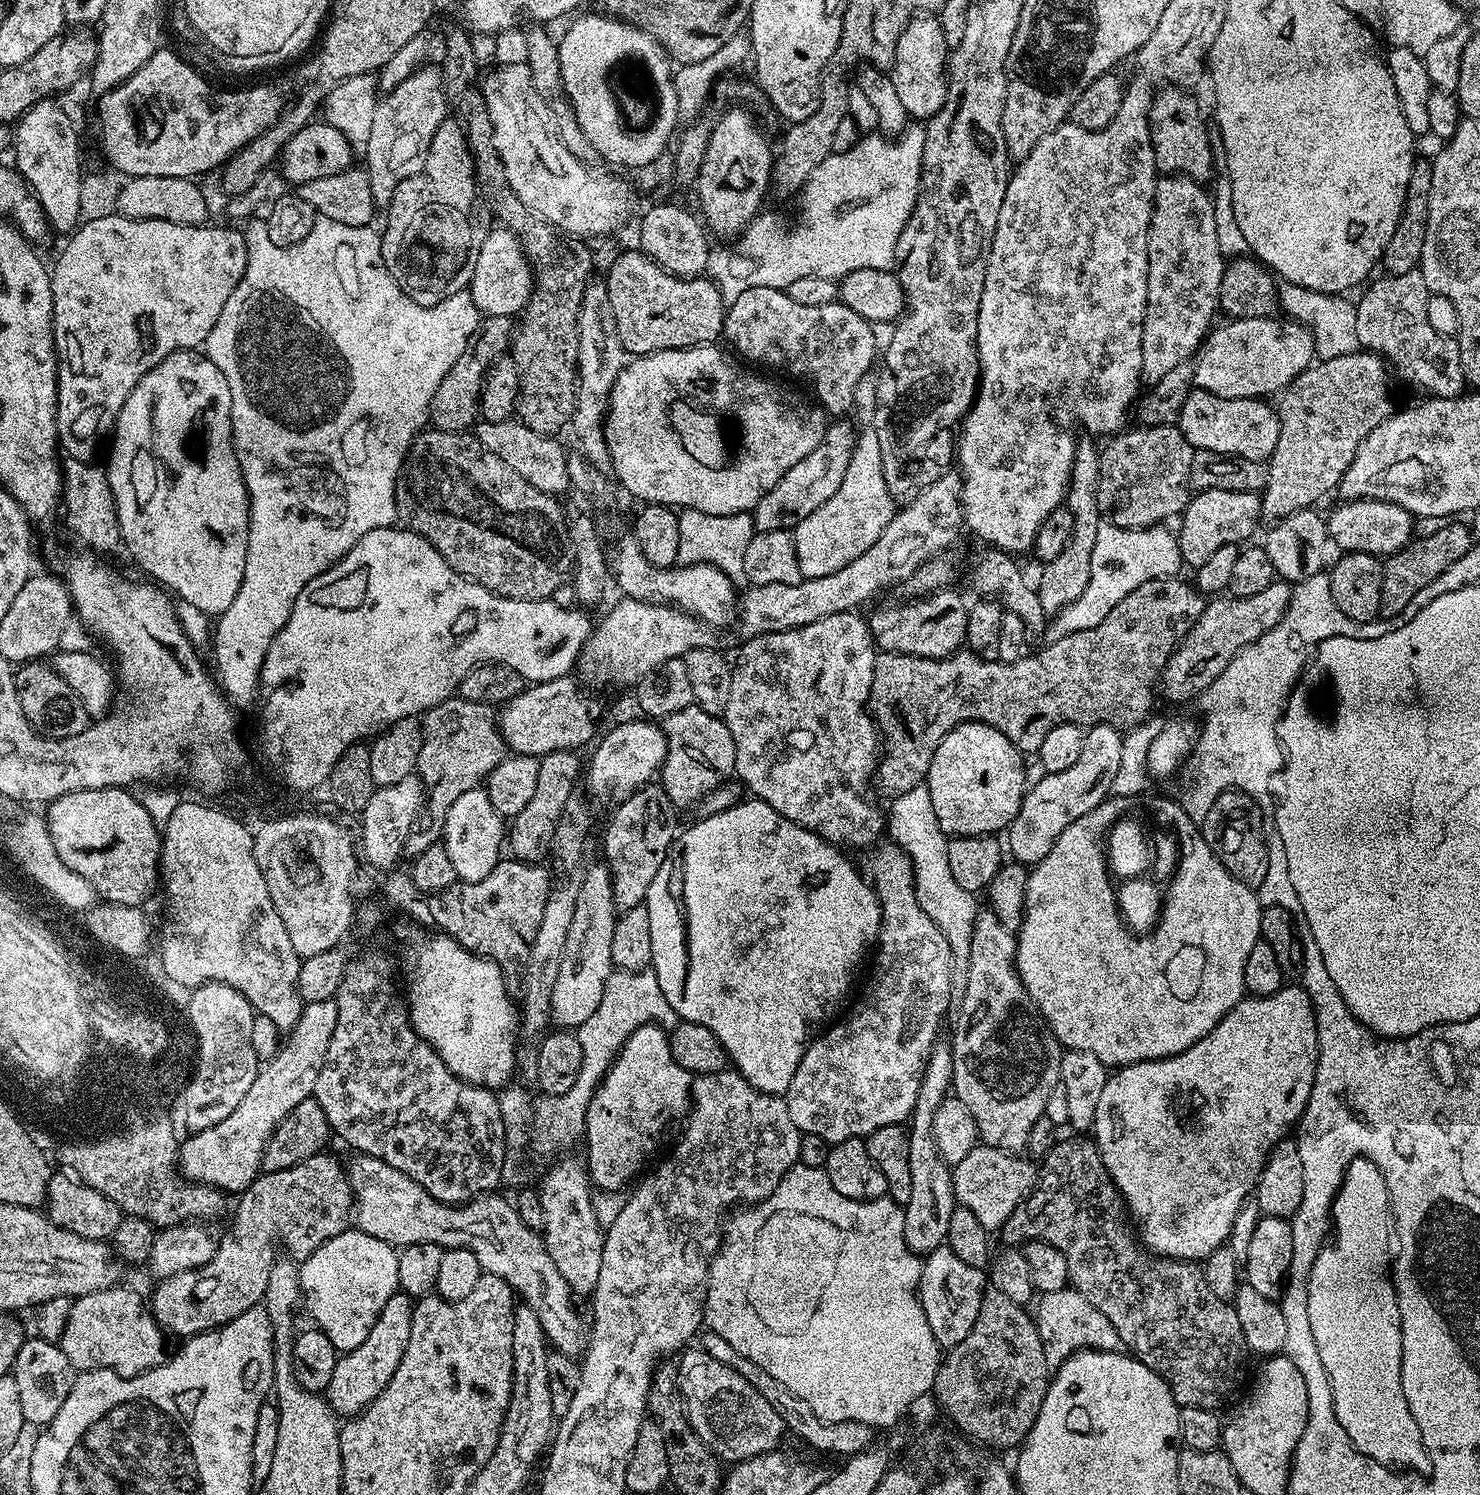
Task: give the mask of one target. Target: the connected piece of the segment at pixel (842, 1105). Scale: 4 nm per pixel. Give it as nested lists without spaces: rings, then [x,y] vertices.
[[[898,847],[880,848],[869,858],[866,876],[872,885],[874,895],[880,903],[880,935],[874,948],[876,961],[872,964],[872,973],[868,976],[868,985],[865,986],[864,993],[860,996],[860,1001],[856,1005],[854,1005],[855,1003],[851,1005],[851,1008],[853,1007],[852,1013],[848,1017],[845,1015],[843,1018],[837,1019],[827,1031],[817,1035],[809,1044],[802,1062],[798,1062],[798,1070],[794,1070],[794,1082],[790,1082],[786,1093],[788,1109],[790,1110],[790,1122],[794,1122],[794,1126],[798,1126],[798,1130],[805,1137],[817,1136],[818,1139],[825,1140],[825,1145],[828,1146],[838,1142],[846,1142],[847,1140],[866,1138],[874,1130],[882,1130],[882,1126],[904,1124],[911,1117],[914,1102],[918,1098],[918,1088],[922,1086],[926,1064],[932,1053],[932,1047],[938,1043],[939,1036],[936,1035],[940,1032],[940,1023],[949,1015],[950,945],[946,942],[946,934],[942,934],[942,930],[938,930],[934,918],[930,918],[930,914],[926,914],[926,910],[922,910],[922,906],[918,902],[916,897],[916,874],[912,871],[912,859]]]

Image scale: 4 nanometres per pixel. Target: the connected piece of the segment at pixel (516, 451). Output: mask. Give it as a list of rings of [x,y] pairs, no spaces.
[[[518,418],[503,420],[502,422],[490,422],[484,420],[477,423],[474,428],[476,439],[482,442],[490,454],[498,454],[514,474],[522,474],[530,486],[542,490],[548,496],[559,497],[560,492],[569,491],[572,479],[568,473],[568,457],[559,444],[559,439],[538,434],[538,430],[530,430]]]

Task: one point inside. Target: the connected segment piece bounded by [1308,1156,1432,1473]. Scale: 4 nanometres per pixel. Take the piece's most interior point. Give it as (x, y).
(1354, 1313)

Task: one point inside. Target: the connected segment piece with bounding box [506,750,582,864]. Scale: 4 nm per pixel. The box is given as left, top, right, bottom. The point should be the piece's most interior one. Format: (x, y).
(531, 831)

